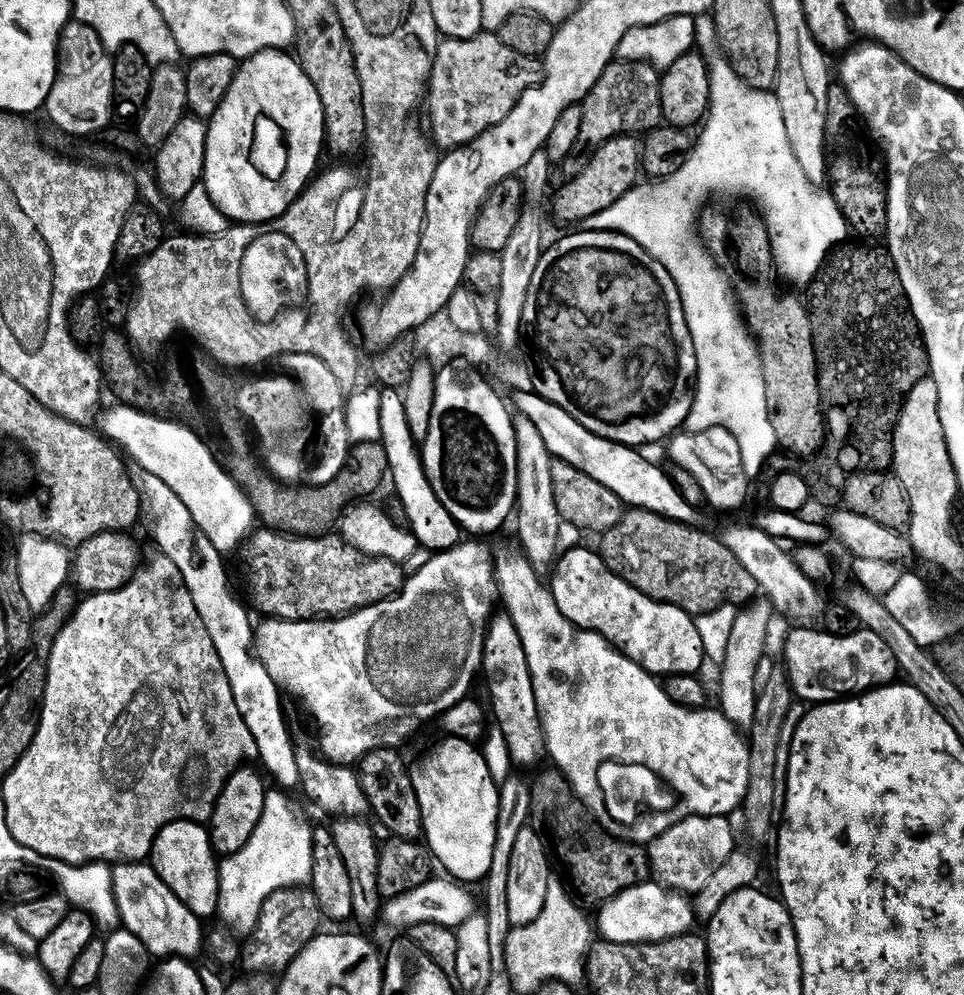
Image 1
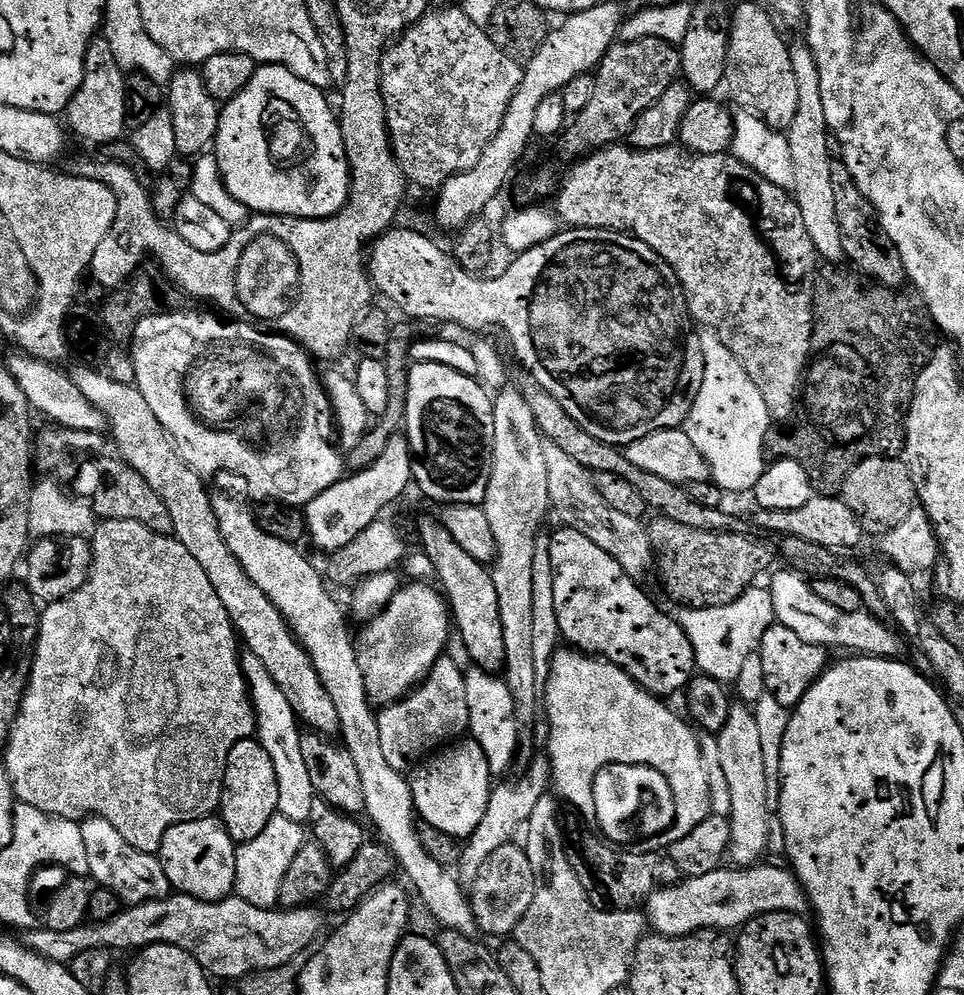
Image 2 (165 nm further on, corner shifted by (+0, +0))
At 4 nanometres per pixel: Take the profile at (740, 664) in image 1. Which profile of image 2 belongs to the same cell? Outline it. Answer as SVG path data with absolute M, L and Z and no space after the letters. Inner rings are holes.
M736 702L731 705L729 710L729 718L726 719L726 724L722 726L720 732L717 735L717 742L719 747L719 761L722 762L723 773L726 774L727 785L731 793L731 809L732 815L730 817L732 822L732 847L730 849L730 860L735 867L741 868L750 868L759 863L761 863L764 851L768 848L768 835L771 834L772 828L768 825L768 788L770 788L770 781L766 778L766 757L764 751L762 751L762 742L760 740L760 734L758 731L758 724L756 722L756 717L754 715L753 709L749 707L747 703Z

